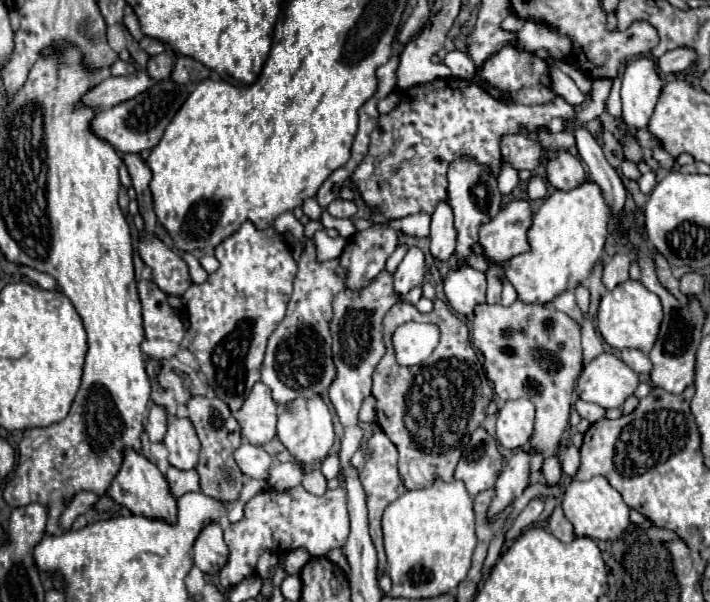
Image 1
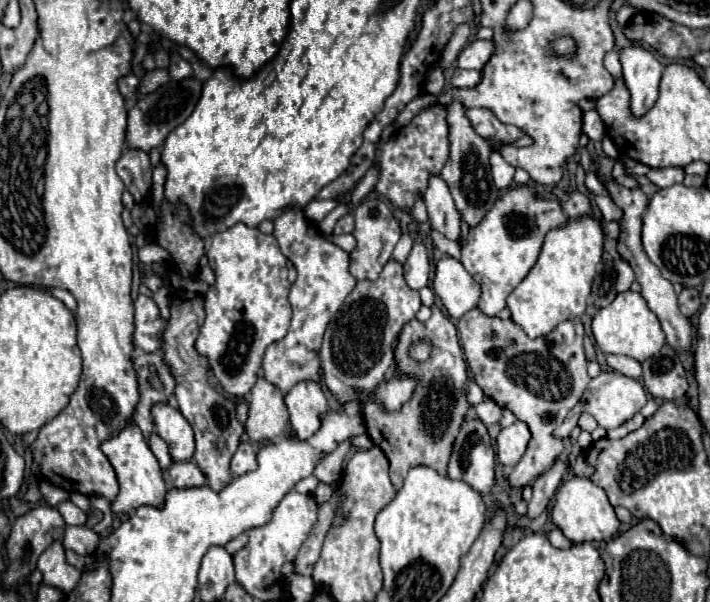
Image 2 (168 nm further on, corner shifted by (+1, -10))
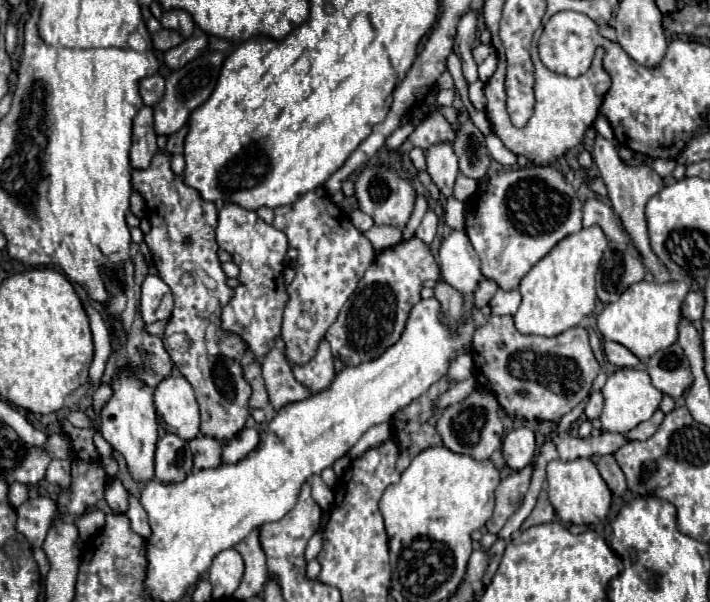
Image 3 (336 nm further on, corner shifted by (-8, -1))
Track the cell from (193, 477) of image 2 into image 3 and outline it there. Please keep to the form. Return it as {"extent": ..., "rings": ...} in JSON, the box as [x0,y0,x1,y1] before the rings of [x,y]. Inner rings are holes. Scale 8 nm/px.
{"extent":[190,435,222,469],"rings":[[[198,435],[190,441],[190,449],[194,453],[194,469],[208,469],[218,467],[222,463],[222,443],[214,437]]]}

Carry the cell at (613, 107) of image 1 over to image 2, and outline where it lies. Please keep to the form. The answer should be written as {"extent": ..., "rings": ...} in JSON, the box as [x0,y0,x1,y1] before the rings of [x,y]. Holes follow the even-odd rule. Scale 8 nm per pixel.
{"extent":[605,52,621,78],"rings":[[[609,52],[605,56],[605,68],[613,78],[621,76],[621,62],[619,62],[619,54],[617,52]]]}

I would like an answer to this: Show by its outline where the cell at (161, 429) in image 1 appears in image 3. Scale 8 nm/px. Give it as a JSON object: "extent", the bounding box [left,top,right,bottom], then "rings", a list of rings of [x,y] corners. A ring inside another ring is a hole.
{"extent":[154,433,192,483],"rings":[[[166,433],[158,439],[154,457],[154,477],[160,483],[180,483],[192,473],[192,451],[188,441],[174,433]]]}

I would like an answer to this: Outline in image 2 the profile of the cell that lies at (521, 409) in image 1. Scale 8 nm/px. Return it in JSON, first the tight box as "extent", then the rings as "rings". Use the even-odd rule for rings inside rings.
{"extent":[497,420,531,466],"rings":[[[521,420],[515,424],[501,428],[497,436],[497,456],[503,466],[515,466],[527,450],[527,442],[531,438],[529,426]]]}

